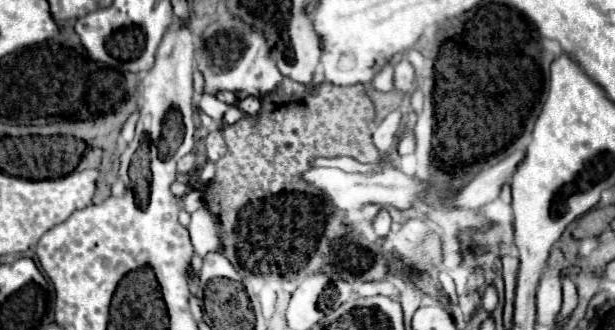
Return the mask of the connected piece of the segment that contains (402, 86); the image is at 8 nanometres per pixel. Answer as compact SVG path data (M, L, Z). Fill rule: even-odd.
M400 60L394 68L394 88L402 94L410 92L414 86L414 68L408 60Z

